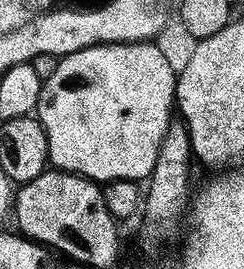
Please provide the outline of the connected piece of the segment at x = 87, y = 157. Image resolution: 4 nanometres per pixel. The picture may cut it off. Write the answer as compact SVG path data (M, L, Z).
M148 41L145 43L106 43L104 47L90 47L81 49L77 53L69 53L58 60L59 63L51 71L51 76L43 79L43 88L39 94L39 106L37 118L39 124L45 129L47 138L47 157L50 166L56 171L68 171L69 174L80 175L91 179L93 182L104 185L115 182L118 179L130 179L143 181L151 174L154 163L157 161L158 150L161 149L162 138L165 137L167 126L173 120L173 108L175 101L175 81L177 78L176 68L171 68L167 55L158 47L158 42Z

